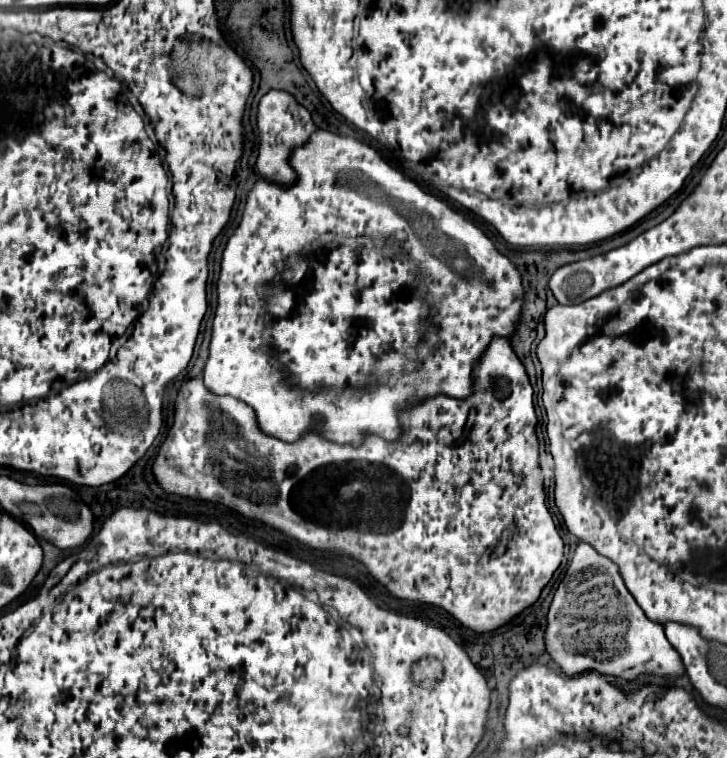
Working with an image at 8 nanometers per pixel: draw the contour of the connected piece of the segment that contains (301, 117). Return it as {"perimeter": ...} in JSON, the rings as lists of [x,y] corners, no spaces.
{"perimeter":[[[269,91],[259,103],[257,127],[261,131],[257,157],[259,173],[263,173],[263,177],[271,177],[271,181],[283,181],[283,185],[291,185],[291,181],[295,181],[295,169],[287,165],[287,157],[291,157],[291,149],[295,149],[295,145],[305,145],[311,133],[317,131],[311,113],[303,105],[299,105],[293,95],[285,91]]]}

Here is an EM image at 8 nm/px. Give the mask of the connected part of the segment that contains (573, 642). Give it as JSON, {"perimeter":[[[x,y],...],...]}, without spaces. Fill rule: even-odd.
{"perimeter":[[[587,543],[577,545],[569,569],[555,591],[547,613],[545,651],[569,677],[597,671],[629,683],[639,675],[681,677],[685,673],[681,657],[667,641],[663,627],[647,619],[627,591],[617,567]]]}

